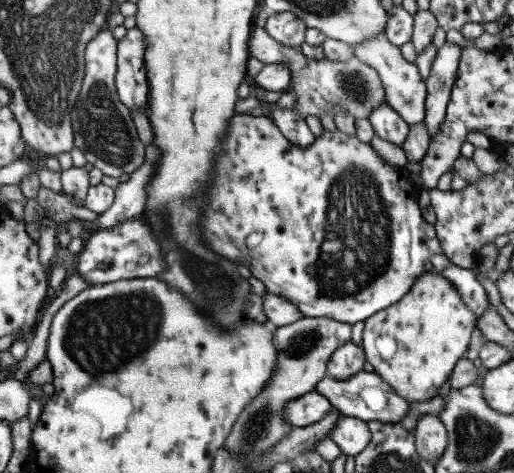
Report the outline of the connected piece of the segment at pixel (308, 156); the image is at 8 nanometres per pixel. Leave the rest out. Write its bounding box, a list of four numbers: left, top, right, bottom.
[201,113,491,324]

